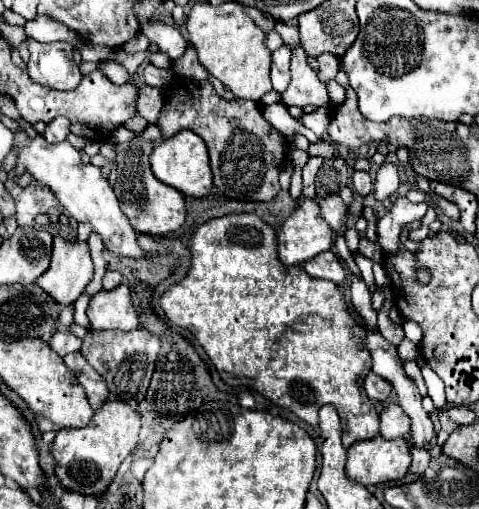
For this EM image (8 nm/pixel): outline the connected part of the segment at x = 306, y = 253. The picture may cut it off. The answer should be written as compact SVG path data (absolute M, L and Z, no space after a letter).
M300 199L296 211L284 221L278 235L278 255L284 265L304 265L322 251L332 249L336 233L320 215L314 199Z

